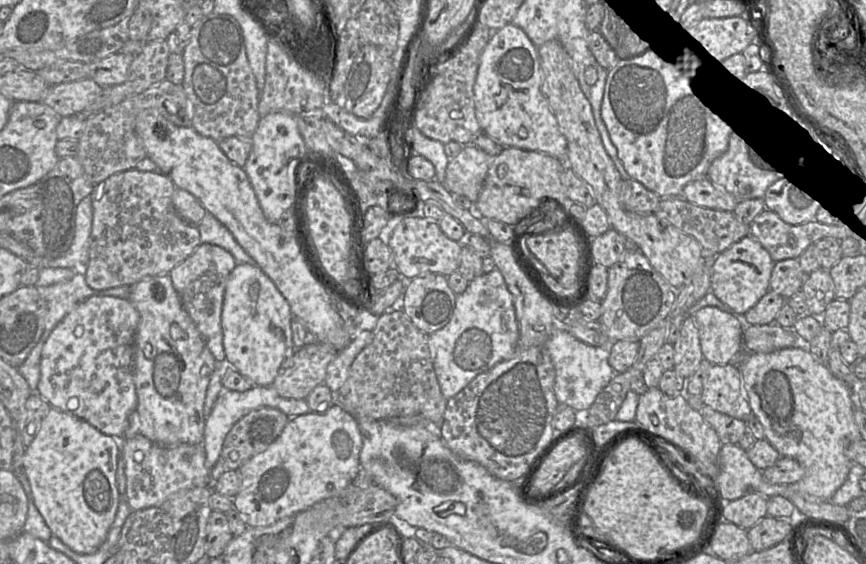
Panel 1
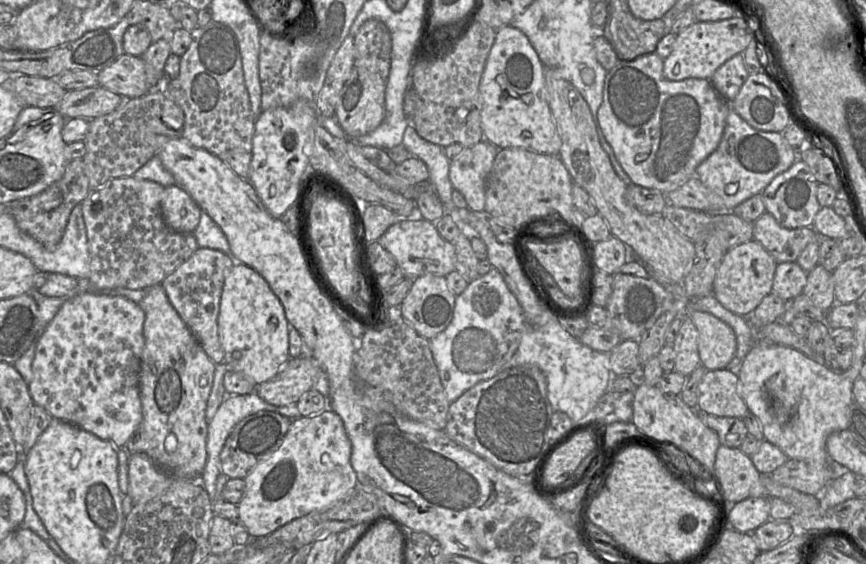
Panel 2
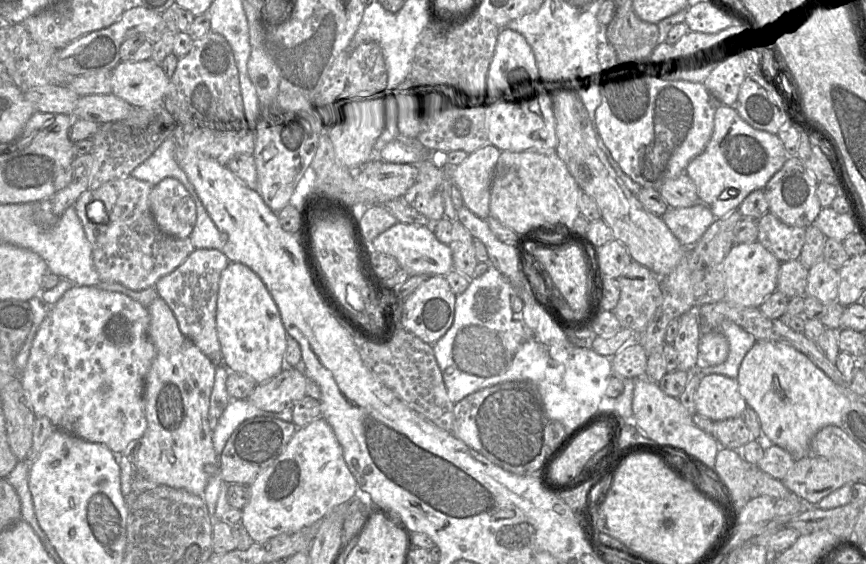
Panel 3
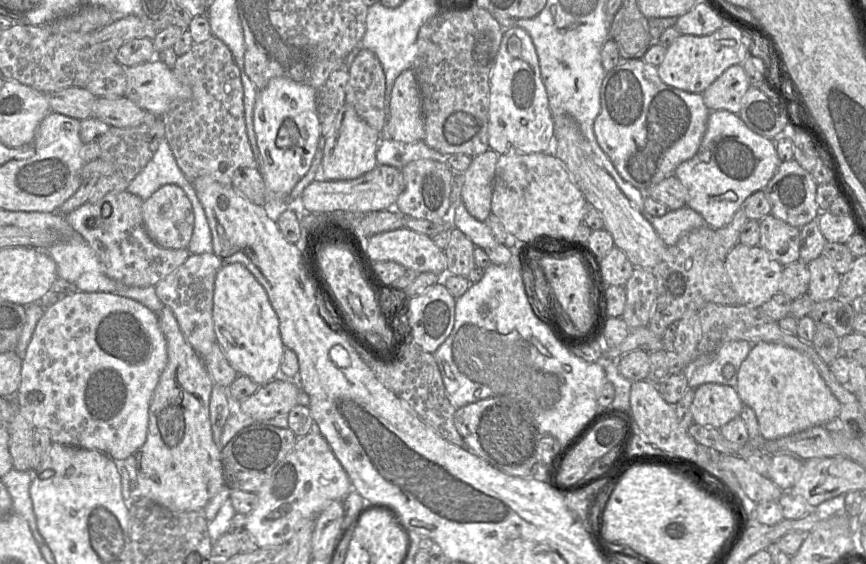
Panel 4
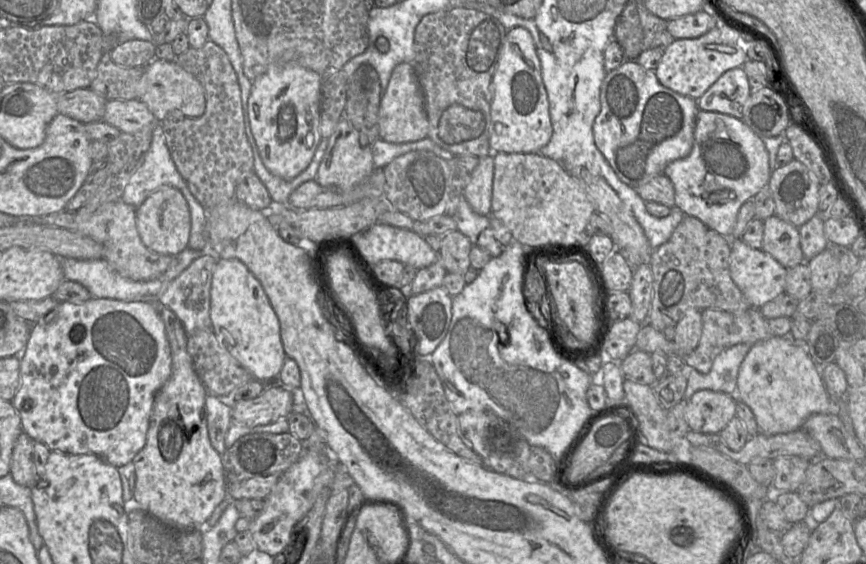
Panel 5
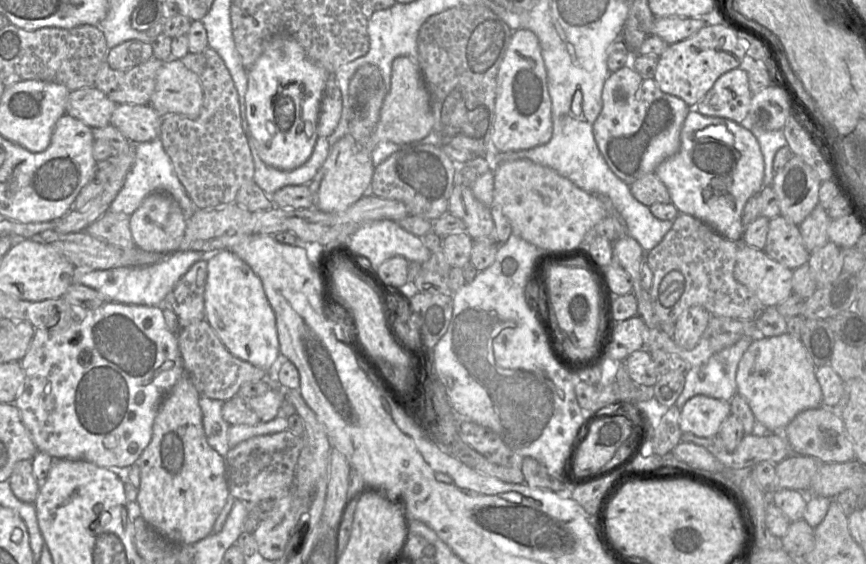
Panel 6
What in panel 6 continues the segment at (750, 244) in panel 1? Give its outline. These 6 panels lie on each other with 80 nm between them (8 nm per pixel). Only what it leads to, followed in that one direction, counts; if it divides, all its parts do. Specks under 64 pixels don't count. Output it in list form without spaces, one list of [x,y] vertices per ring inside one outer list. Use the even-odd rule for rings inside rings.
[[[739,242],[735,279],[753,293],[763,307],[776,307],[792,294],[793,270],[771,259],[764,250]]]

